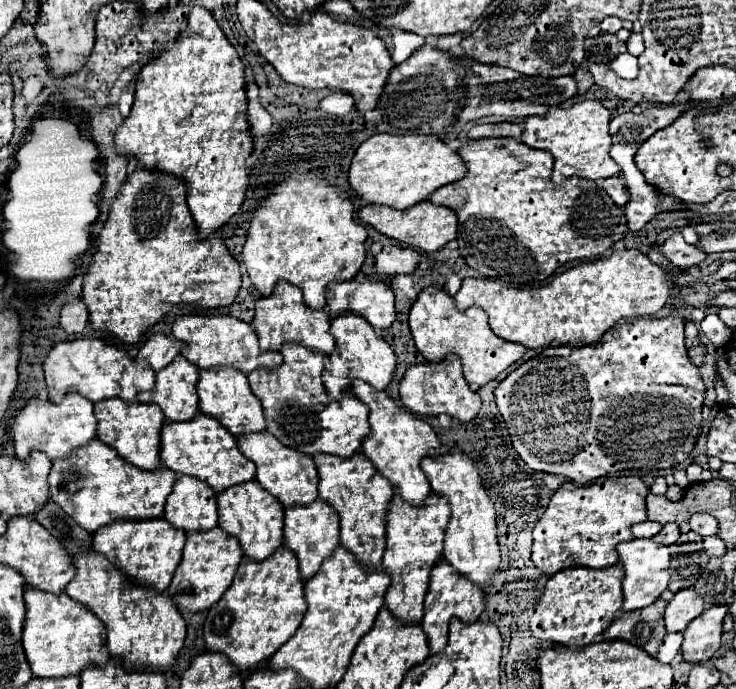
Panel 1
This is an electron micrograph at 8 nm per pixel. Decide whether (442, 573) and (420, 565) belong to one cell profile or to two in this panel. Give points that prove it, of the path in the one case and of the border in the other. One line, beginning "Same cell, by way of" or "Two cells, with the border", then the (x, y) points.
Two cells, with the border (422, 621), (424, 616), (424, 601), (429, 589), (430, 573), (432, 572), (433, 566), (436, 566), (437, 560), (439, 560), (439, 558), (442, 555)

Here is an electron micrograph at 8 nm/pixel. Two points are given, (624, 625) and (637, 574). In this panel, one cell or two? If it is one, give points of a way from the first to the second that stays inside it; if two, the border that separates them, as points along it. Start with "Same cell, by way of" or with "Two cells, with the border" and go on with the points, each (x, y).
Two cells, with the border (621, 612), (629, 613), (635, 610), (640, 610), (641, 608), (646, 608), (647, 606), (653, 605), (661, 597)

